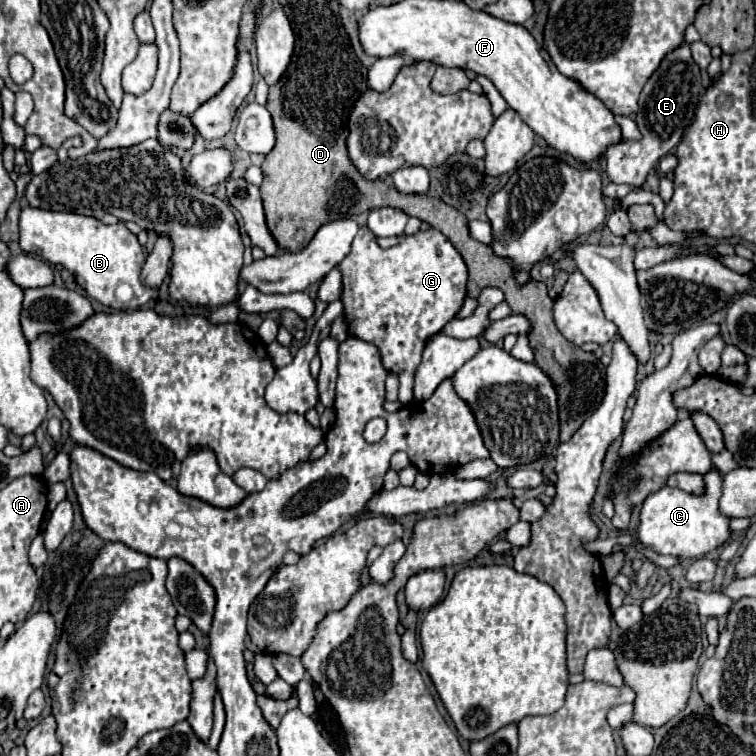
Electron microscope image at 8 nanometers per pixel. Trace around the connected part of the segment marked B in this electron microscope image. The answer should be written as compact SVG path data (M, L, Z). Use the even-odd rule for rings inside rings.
M24 207L20 211L20 247L24 253L42 257L52 265L60 263L62 267L66 267L74 275L76 283L88 293L88 297L112 309L138 309L152 297L158 297L156 289L144 287L138 279L146 255L136 235L130 233L124 223L104 225L100 219L78 213L56 213ZM120 283L130 283L130 287L134 289L134 297L128 303L130 307L126 307L124 303L118 305L114 297L114 291Z

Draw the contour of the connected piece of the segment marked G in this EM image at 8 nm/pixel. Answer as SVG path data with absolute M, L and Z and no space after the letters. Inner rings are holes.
M360 227L352 243L350 255L342 263L338 263L338 269L342 271L342 283L344 283L340 301L344 305L344 321L348 325L348 335L378 347L384 369L398 375L400 379L398 401L402 405L410 403L414 389L414 375L420 365L422 351L428 339L440 333L464 303L468 267L462 255L438 229L418 231L416 235L408 235L404 243L394 245L390 249L382 249L376 243L376 235L368 227Z

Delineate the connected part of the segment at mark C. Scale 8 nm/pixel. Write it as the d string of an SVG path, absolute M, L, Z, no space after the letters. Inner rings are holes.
M712 469L704 475L704 493L694 495L676 487L662 487L652 493L640 511L640 523L636 527L636 537L648 549L660 555L674 555L684 559L698 559L724 545L730 535L730 517L720 513L718 499L722 495L722 473Z

